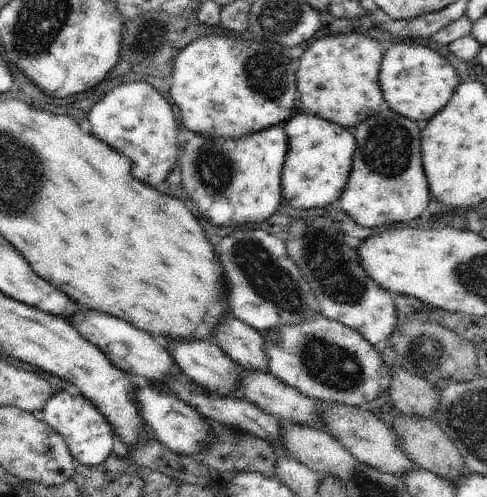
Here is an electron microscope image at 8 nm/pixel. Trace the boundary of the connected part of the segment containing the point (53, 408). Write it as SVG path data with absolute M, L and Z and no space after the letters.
M64 390L56 393L46 402L39 417L50 429L58 432L66 442L68 450L85 467L96 467L106 461L114 450L114 428L106 421L106 416L98 411L94 404L83 395L72 396Z

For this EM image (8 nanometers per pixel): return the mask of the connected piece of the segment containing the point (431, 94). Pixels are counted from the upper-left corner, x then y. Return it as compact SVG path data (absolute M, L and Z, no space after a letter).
M394 40L385 47L379 73L385 104L415 122L422 120L427 123L438 114L452 98L460 80L454 66L429 46Z

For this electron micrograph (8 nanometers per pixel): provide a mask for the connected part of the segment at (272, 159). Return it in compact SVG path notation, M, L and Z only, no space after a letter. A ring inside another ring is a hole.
M285 123L260 130L258 134L254 132L239 138L223 137L218 140L184 132L184 128L180 126L178 138L190 138L188 144L178 148L180 164L177 165L177 172L182 174L182 186L196 204L196 208L212 226L234 226L234 228L243 224L258 226L276 212L278 204L282 202L281 175L288 151Z

